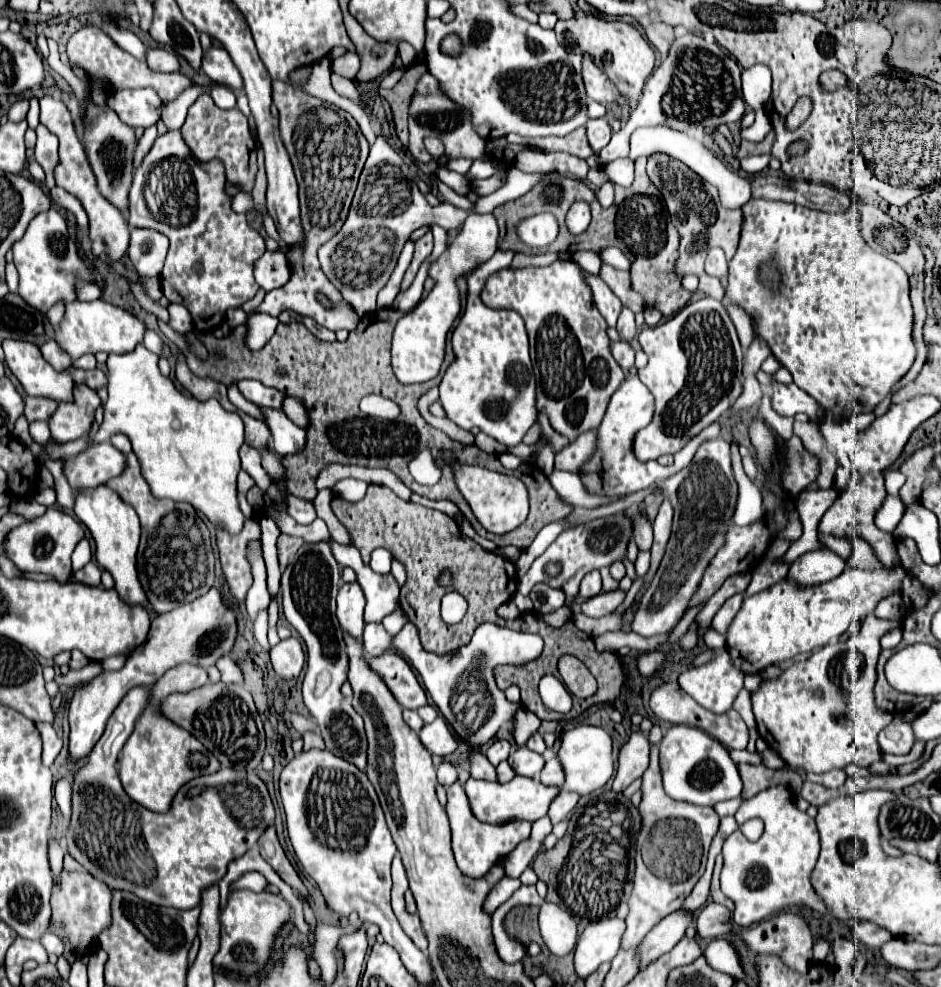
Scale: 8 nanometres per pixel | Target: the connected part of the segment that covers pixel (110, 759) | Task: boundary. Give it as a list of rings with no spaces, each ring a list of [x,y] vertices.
[[[136,687],[128,691],[128,695],[120,701],[112,717],[108,719],[104,735],[90,751],[88,763],[76,771],[72,781],[72,817],[70,825],[64,831],[62,843],[70,845],[68,849],[70,855],[92,877],[104,881],[112,891],[130,891],[148,903],[164,907],[192,909],[200,903],[200,893],[224,877],[228,863],[242,857],[264,833],[264,827],[274,823],[274,805],[266,785],[262,783],[260,777],[256,777],[256,773],[228,771],[228,769],[220,769],[218,773],[202,775],[184,783],[178,789],[166,813],[156,813],[134,803],[122,789],[114,759],[118,759],[120,749],[124,747],[128,735],[132,733],[132,727],[136,725],[136,719],[140,717],[146,703],[148,703],[146,687]]]

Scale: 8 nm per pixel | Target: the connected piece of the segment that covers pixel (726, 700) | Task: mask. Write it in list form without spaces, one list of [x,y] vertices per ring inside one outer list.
[[[712,649],[714,659],[684,671],[678,677],[680,687],[702,707],[706,707],[712,713],[724,713],[732,709],[732,703],[742,689],[744,675],[742,671],[736,671],[732,663],[728,663],[728,651]]]

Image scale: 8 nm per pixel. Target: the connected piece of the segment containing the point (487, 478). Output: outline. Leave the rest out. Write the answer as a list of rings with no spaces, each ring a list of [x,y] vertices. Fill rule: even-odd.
[[[442,451],[442,461],[446,467],[452,469],[456,487],[460,489],[472,513],[476,515],[476,519],[482,523],[486,531],[502,535],[502,533],[516,529],[520,523],[524,523],[528,515],[528,493],[526,493],[526,485],[520,479],[512,475],[490,471],[490,469],[474,467],[474,465],[464,465],[454,457],[452,451]]]

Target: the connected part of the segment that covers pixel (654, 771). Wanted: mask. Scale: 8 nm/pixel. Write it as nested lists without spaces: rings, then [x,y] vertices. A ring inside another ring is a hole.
[[[650,745],[650,765],[642,775],[642,801],[640,817],[642,829],[636,839],[634,887],[628,899],[626,931],[622,935],[620,949],[628,951],[644,939],[644,935],[660,923],[666,915],[676,911],[680,903],[690,895],[692,887],[704,873],[704,859],[708,847],[718,831],[720,817],[712,807],[698,807],[686,801],[668,797],[662,789],[662,775],[658,767],[658,745]]]

